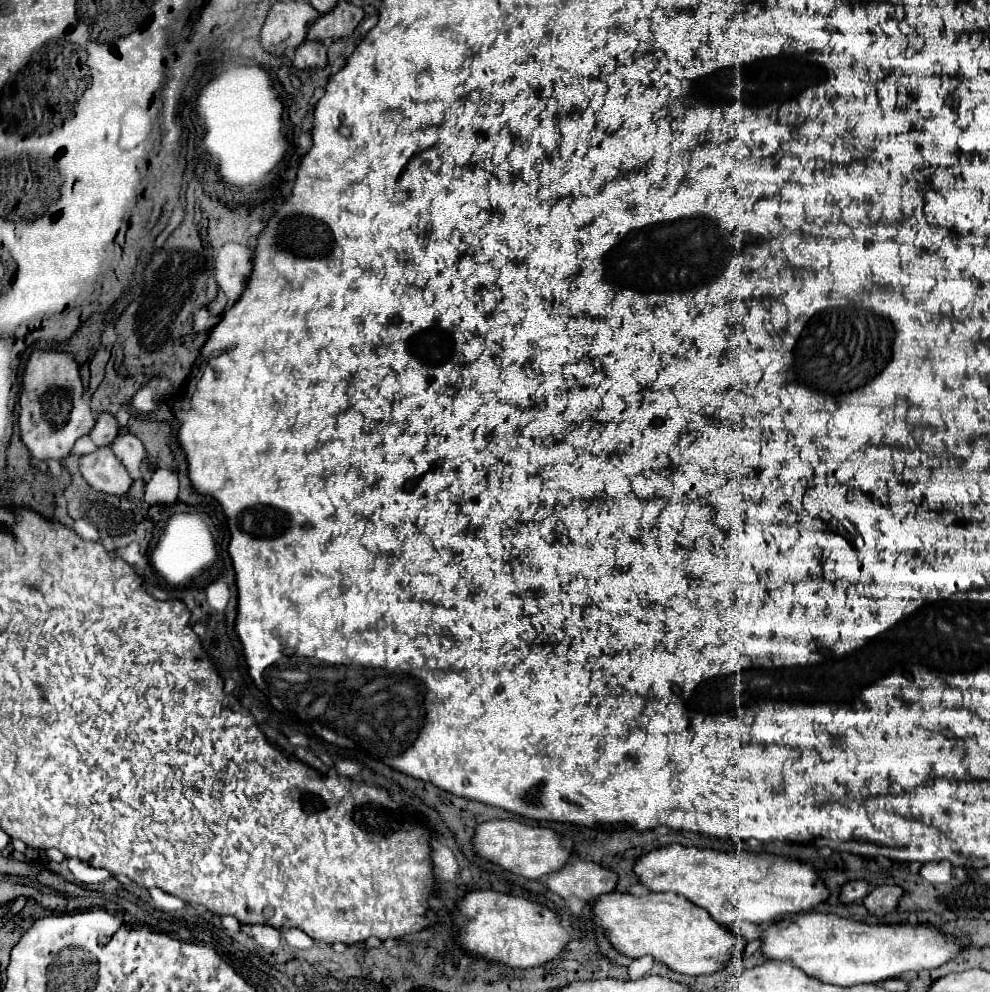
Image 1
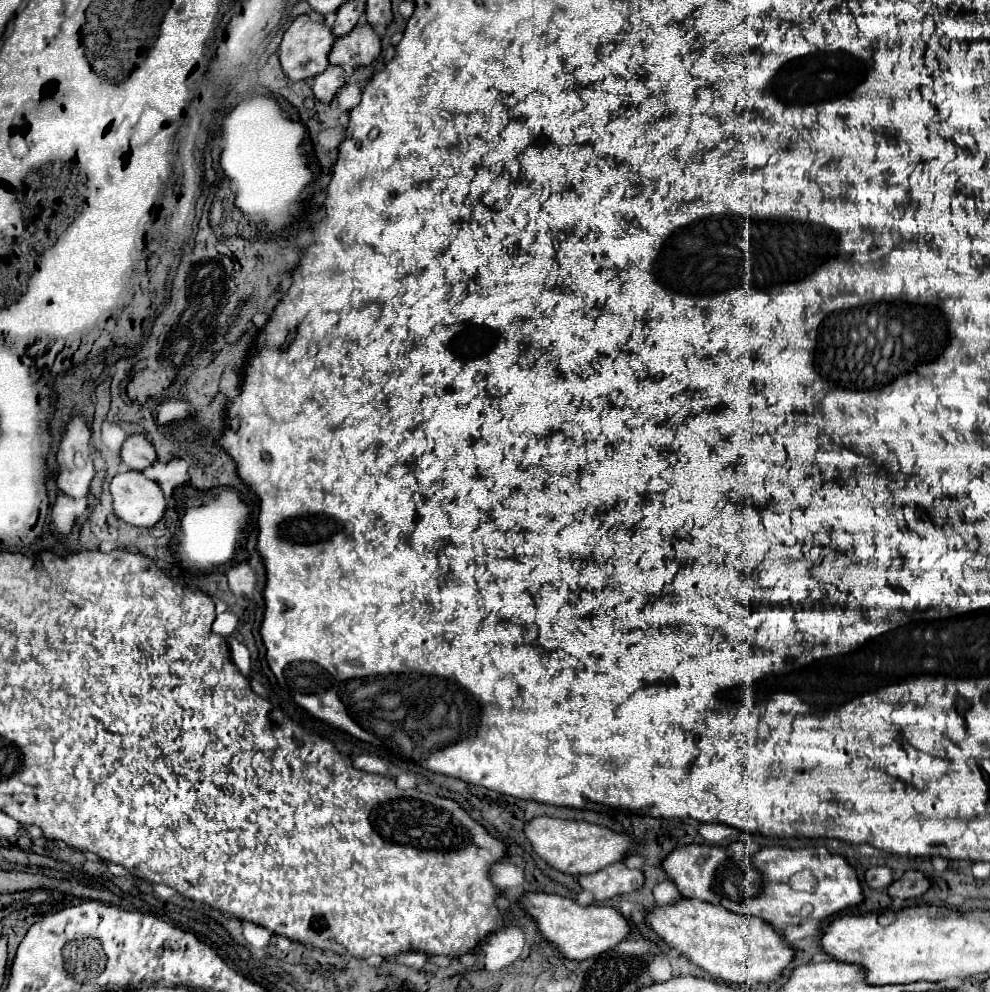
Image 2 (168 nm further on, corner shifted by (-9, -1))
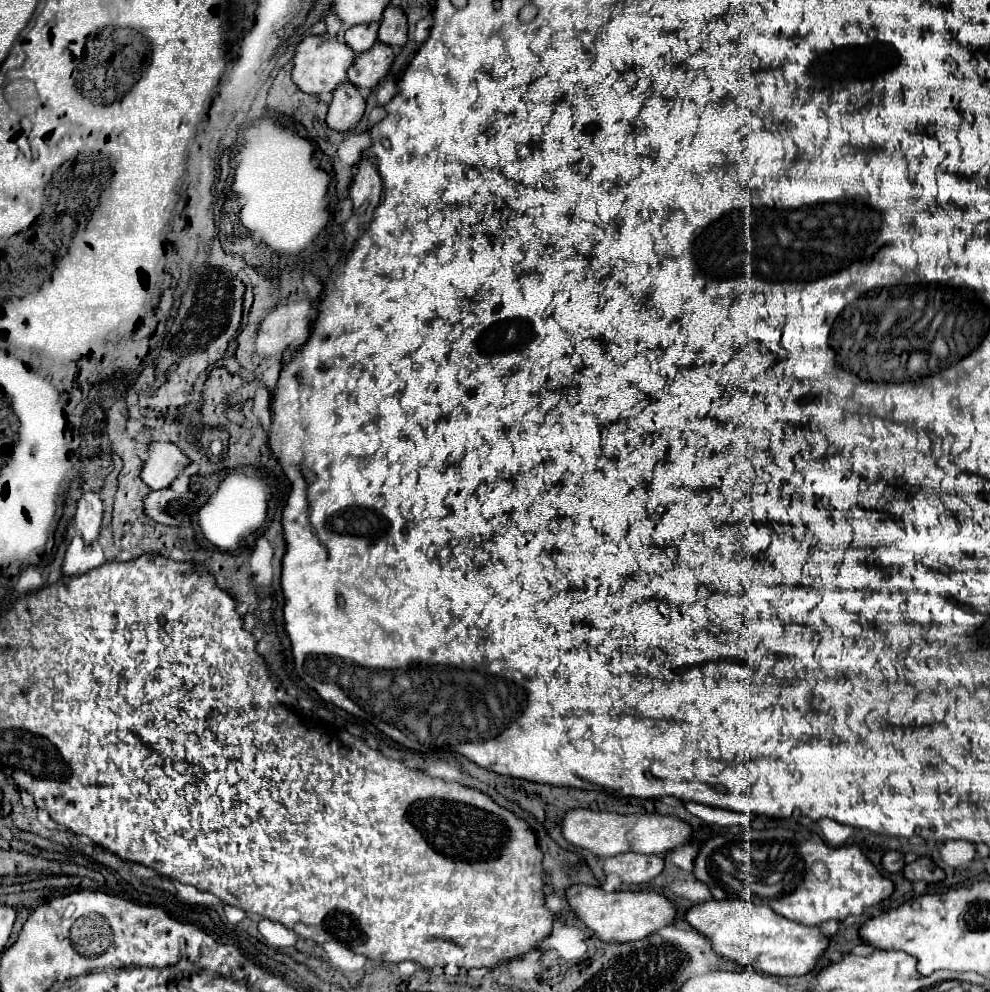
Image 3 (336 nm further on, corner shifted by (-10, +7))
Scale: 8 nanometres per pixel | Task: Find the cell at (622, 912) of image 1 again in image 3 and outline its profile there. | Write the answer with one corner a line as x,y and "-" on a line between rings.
709,900
693,906
685,914
687,922
707,936
713,950
743,966
753,966
769,976
805,976
815,970
821,954
829,946
829,936
815,926
801,926
767,906
757,906
749,900

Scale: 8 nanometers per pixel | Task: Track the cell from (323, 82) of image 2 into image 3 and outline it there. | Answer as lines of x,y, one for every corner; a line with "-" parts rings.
345,82
333,94
333,102
329,104
327,114
327,126
335,132
353,130
359,124
363,112
365,112
365,98
351,82

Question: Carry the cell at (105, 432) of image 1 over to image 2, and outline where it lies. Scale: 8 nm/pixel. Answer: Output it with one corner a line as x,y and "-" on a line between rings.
130,434
122,444
120,458
126,468
144,470
156,460
156,454
154,454
154,446
146,440
144,434

